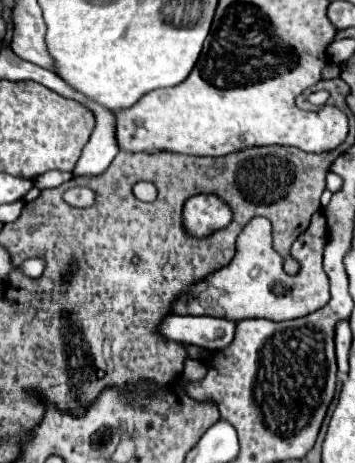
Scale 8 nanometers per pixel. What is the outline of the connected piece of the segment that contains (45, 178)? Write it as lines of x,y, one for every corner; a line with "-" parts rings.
51,170
35,179
34,186
40,190
54,188
71,180
72,178
72,172

